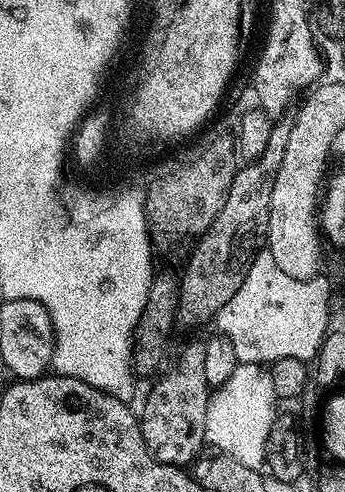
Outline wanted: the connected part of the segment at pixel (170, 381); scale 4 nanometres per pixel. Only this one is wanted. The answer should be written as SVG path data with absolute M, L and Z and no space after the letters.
M201 341L188 343L179 352L174 367L157 379L159 382L151 388L146 403L140 409L144 444L158 462L189 467L203 453L202 446L207 445L206 413L212 387L204 376L205 355L206 347Z

